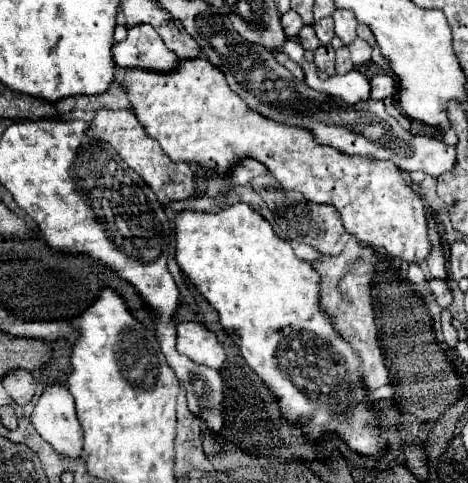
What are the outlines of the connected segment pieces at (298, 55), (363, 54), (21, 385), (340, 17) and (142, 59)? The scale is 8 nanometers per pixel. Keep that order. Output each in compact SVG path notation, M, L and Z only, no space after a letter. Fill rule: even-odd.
M287 40L283 44L283 48L279 48L281 52L285 52L289 58L293 58L295 62L303 62L303 48L295 42L295 40Z
M355 40L351 46L349 46L349 52L351 52L351 60L355 66L363 66L365 62L371 60L371 46L365 42L365 40Z
M13 370L7 372L3 378L5 392L15 400L15 404L25 406L35 394L35 378L27 370Z
M335 10L333 12L333 20L335 20L335 36L341 38L343 46L349 46L357 38L357 34L355 34L357 20L355 20L353 12L349 12L349 10Z
M131 26L123 42L113 44L113 60L119 68L147 68L147 70L173 70L179 58L163 44L153 26Z

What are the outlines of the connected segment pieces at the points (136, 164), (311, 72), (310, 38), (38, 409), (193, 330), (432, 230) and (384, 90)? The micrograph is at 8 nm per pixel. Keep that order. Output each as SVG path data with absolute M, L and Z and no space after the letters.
M107 108L97 110L89 124L87 134L95 140L111 144L117 150L117 154L121 154L121 158L145 180L145 184L149 184L153 188L153 192L161 204L169 204L173 200L183 200L193 194L195 184L193 184L191 166L187 162L171 162L169 156L157 144L157 140L153 140L141 128L141 124L137 122L137 118L133 116L131 110L107 110Z
M303 62L303 70L305 70L307 86L311 86L313 90L335 94L341 100L345 100L347 104L357 104L363 98L369 98L369 80L357 70L351 70L349 74L343 74L343 76L335 74L327 80L319 80L317 72L311 64Z
M303 26L303 28L301 28L301 32L299 32L299 42L301 42L301 46L303 46L305 50L317 50L317 48L321 46L319 38L315 36L313 26Z
M51 384L39 396L31 414L35 430L63 456L77 458L83 452L83 432L75 414L73 396L65 384Z
M193 320L177 324L177 352L211 368L221 368L225 362L225 352L215 334Z
M427 214L427 230L429 230L429 242L431 242L431 252L427 256L427 264L429 264L429 272L435 278L447 278L445 272L445 256L443 256L443 244L441 244L441 236L437 232L437 222L433 214Z
M379 74L371 78L371 98L373 100L385 100L389 96L397 94L397 82L389 74Z

